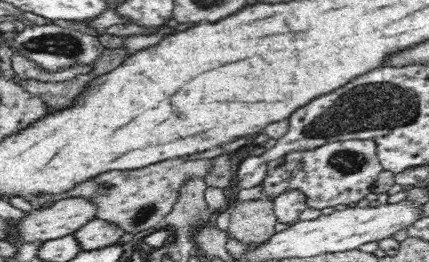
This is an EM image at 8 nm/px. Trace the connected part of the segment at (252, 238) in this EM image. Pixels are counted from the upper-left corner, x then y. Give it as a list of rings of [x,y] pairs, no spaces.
[[[253,198],[232,204],[228,235],[243,243],[263,243],[273,237],[275,223],[279,222],[274,214],[271,199]]]

